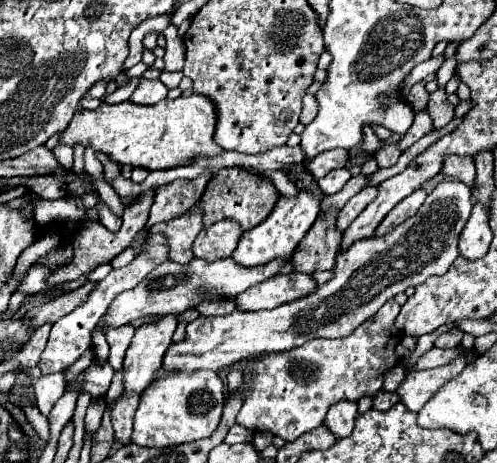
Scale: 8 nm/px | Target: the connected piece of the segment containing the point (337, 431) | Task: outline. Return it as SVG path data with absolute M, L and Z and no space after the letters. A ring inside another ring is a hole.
M340 401L338 405L330 407L330 411L324 419L324 425L340 439L340 437L346 437L352 433L356 415L358 415L358 407L354 401Z

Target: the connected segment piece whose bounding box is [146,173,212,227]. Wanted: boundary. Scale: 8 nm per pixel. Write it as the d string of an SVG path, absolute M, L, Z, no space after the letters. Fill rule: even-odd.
M202 173L194 179L176 179L172 183L158 187L146 227L152 227L154 223L168 221L186 213L186 209L190 209L200 199L210 177L212 173Z

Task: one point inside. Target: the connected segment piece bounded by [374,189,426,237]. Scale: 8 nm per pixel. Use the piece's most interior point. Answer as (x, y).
(407, 207)

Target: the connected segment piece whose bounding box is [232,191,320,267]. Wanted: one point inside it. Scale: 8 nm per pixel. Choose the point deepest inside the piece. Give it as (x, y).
(277, 237)

